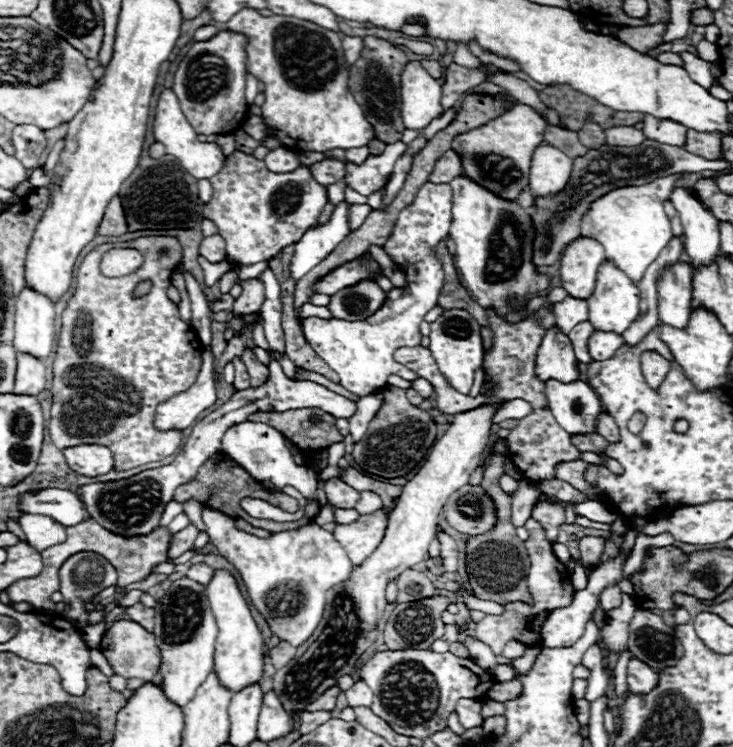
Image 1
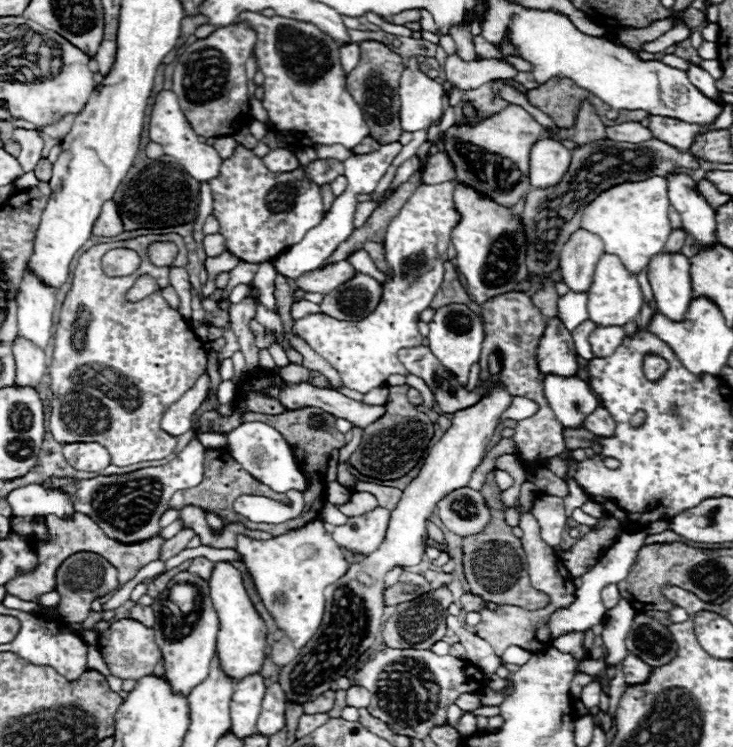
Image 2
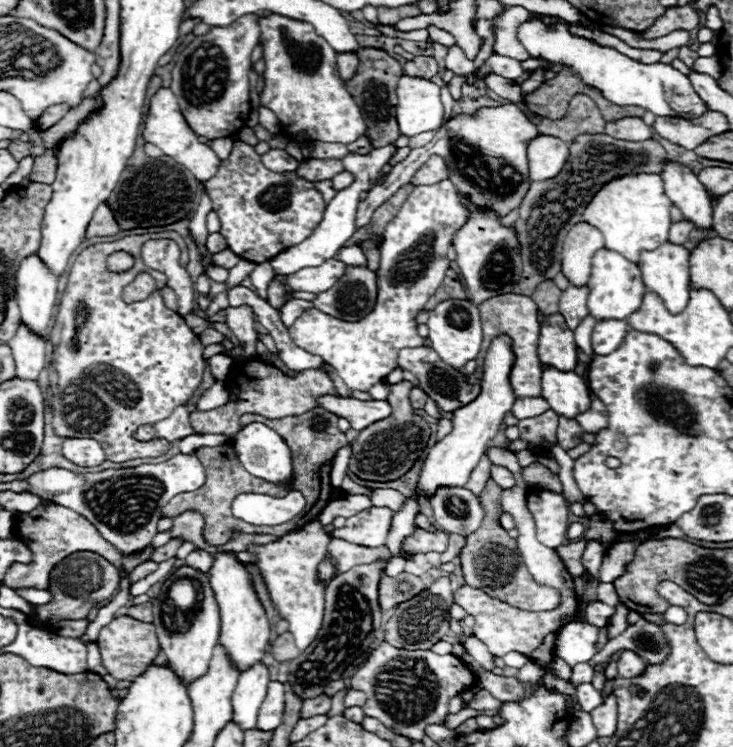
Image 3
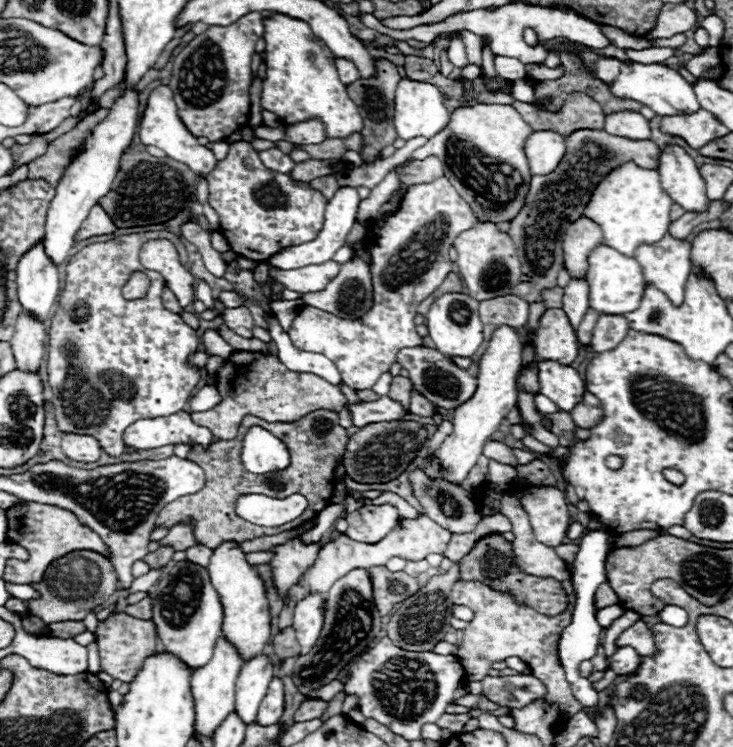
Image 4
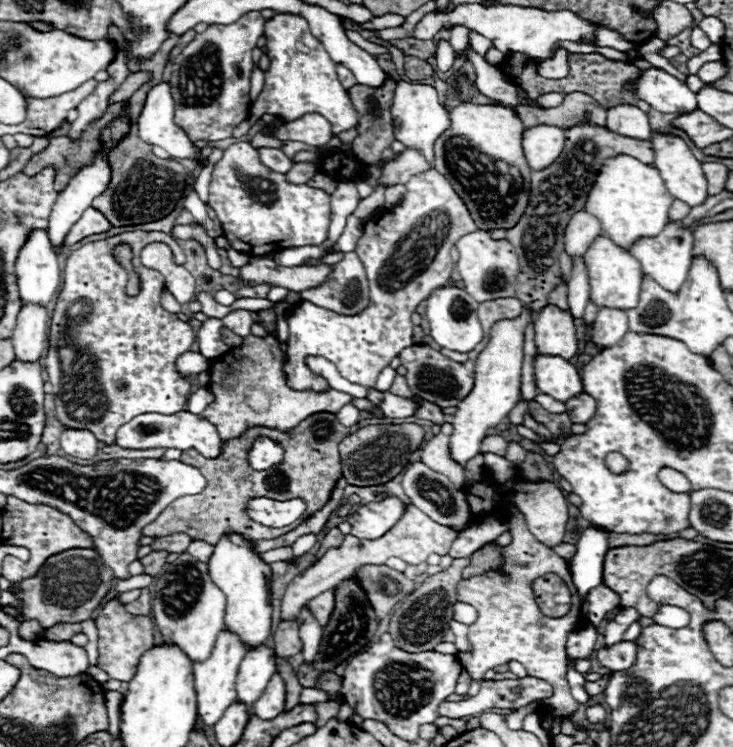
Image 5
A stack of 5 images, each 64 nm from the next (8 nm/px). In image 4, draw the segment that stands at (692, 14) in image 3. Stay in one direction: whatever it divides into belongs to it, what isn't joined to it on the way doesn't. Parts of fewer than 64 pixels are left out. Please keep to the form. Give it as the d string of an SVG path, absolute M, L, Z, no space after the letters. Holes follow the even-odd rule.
M664 4L658 12L656 26L650 34L646 34L648 40L652 38L670 38L674 34L686 32L696 28L696 12L688 8L686 4Z

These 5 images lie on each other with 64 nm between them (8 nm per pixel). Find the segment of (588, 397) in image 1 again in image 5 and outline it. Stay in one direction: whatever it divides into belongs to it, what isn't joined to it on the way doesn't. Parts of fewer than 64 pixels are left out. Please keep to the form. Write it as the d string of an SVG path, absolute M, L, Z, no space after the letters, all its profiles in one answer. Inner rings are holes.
M538 354L534 358L536 388L566 404L572 396L582 392L582 380L578 370L564 358Z

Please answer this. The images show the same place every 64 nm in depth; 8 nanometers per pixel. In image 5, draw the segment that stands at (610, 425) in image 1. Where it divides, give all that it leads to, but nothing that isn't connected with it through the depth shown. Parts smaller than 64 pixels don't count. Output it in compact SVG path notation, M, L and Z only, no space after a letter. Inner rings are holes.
M586 392L574 396L566 402L566 414L570 416L572 422L586 424L594 416L594 412L596 412L596 402Z

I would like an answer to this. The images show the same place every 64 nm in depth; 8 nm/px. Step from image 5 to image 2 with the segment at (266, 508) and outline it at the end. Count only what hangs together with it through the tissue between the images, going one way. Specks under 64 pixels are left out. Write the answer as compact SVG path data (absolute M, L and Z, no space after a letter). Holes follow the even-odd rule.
M288 490L286 496L290 498L290 506L266 496L252 496L244 494L234 502L234 512L260 524L282 524L286 520L292 520L300 516L304 508L304 498L302 492L298 490Z

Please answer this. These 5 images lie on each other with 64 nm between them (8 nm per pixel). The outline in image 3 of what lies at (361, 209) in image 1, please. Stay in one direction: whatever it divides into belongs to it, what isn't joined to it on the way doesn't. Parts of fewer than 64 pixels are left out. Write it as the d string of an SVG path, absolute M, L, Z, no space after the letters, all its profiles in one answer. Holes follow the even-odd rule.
M490 106L480 108L476 114L458 114L448 120L448 124L434 134L434 138L422 146L412 150L402 162L398 162L382 184L376 184L368 198L358 204L356 212L356 226L366 226L376 208L382 206L398 188L410 182L412 174L428 160L428 156L438 154L444 158L448 166L448 180L456 186L456 190L470 198L470 202L478 208L492 208L500 218L510 214L514 208L522 204L530 188L528 176L528 156L526 148L532 138L536 138L538 128L514 106Z

